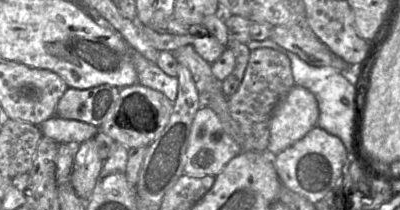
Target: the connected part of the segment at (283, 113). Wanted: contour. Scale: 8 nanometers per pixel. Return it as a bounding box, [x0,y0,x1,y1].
[267,86,319,156]

